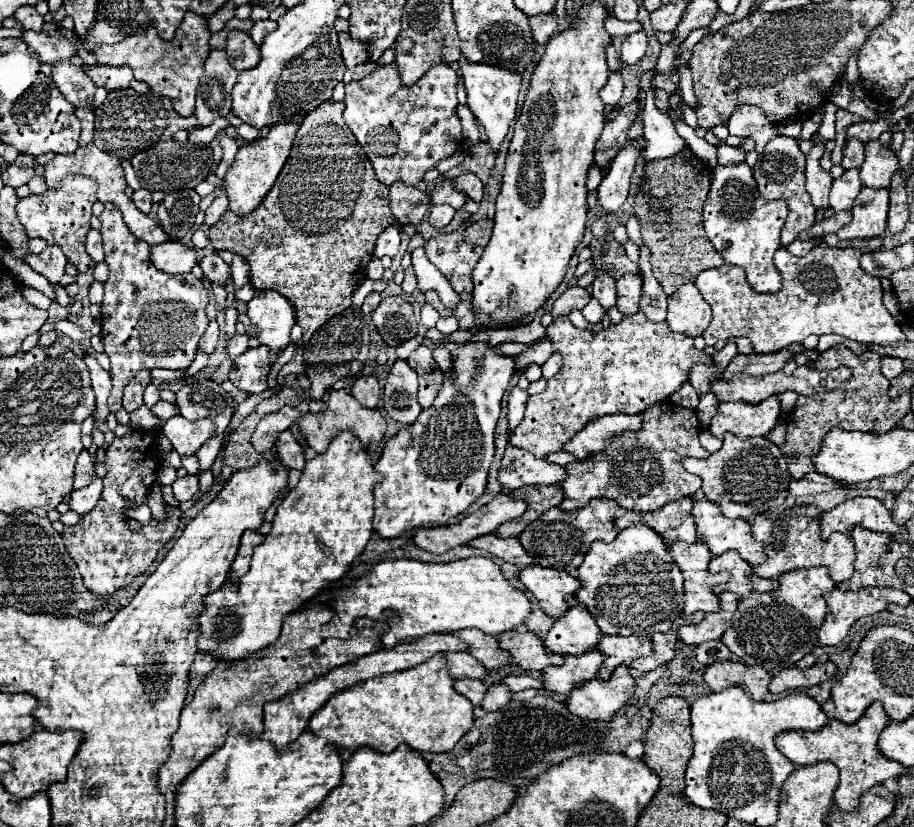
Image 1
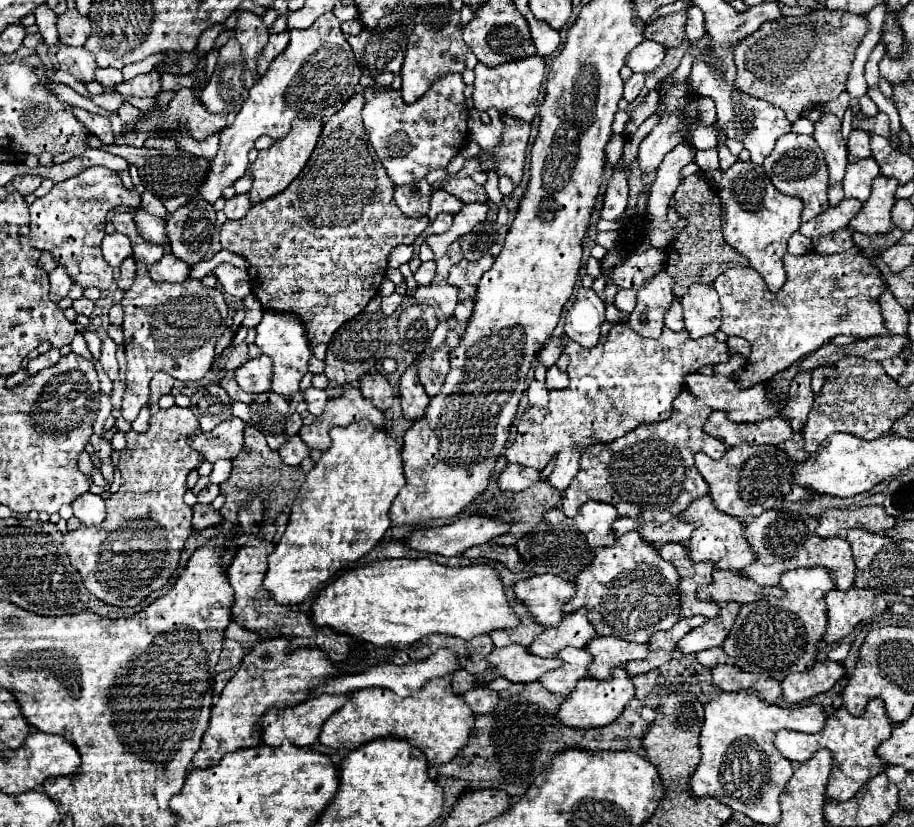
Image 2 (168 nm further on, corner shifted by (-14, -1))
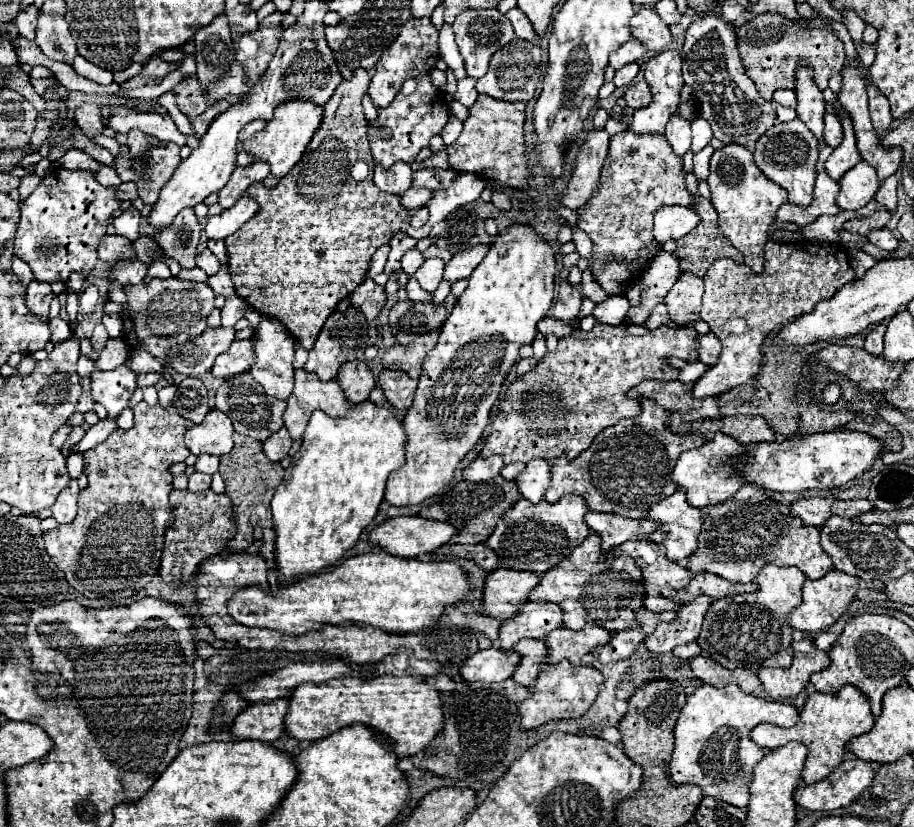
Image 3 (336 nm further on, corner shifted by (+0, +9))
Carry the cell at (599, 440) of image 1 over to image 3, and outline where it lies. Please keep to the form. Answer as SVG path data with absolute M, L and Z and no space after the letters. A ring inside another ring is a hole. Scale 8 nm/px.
M539 458L539 460L533 460L527 464L527 470L523 474L519 474L517 478L517 484L521 488L521 496L527 498L529 502L537 504L547 488L549 488L549 480L551 480L551 462L545 460L545 458Z

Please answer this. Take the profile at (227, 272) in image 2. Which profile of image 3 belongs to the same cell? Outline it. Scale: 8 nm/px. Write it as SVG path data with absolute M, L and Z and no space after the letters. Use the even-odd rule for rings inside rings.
M207 248L207 250L203 250L203 252L199 252L197 254L197 266L203 270L203 272L207 272L207 276L213 276L213 274L217 274L217 270L219 270L219 260L217 260L217 256Z

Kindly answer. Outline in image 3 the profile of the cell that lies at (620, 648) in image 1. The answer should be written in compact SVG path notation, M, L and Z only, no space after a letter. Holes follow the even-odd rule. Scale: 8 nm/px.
M587 624L583 630L557 628L545 638L545 644L549 648L547 662L555 664L567 658L571 664L581 664L585 654L593 652L597 646L609 644L609 640L611 632L597 624Z

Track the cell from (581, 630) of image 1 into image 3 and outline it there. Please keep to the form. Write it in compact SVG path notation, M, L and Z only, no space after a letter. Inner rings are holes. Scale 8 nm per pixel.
M529 602L519 616L505 620L499 630L503 650L511 650L521 638L545 638L551 630L563 626L563 608L555 602Z

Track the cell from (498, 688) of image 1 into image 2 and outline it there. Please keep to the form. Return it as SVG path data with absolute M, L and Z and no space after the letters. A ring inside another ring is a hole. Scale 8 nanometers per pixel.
M471 688L467 694L461 694L461 698L465 700L465 704L475 712L475 714L487 714L493 710L493 706L499 702L497 692L489 690L489 688Z

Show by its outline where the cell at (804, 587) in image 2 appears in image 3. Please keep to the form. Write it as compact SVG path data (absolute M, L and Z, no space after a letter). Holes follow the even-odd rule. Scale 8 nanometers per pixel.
M765 564L757 576L757 592L715 600L703 620L701 636L697 638L703 654L713 656L713 660L725 668L743 666L753 672L759 672L759 668L765 666L789 666L793 660L793 628L787 616L801 604L801 588L805 580L807 576L795 566L781 568Z

